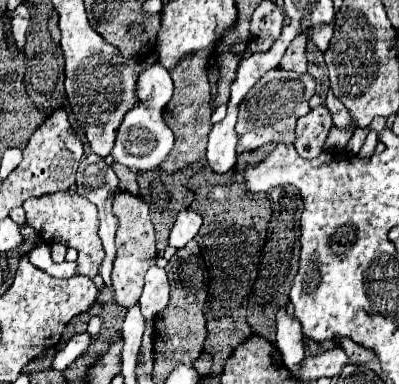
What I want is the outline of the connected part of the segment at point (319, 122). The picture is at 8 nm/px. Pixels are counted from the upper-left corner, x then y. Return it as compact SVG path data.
M324 104L312 108L306 116L302 116L296 126L296 142L294 142L298 154L308 160L316 158L322 152L322 144L330 128L332 116Z

